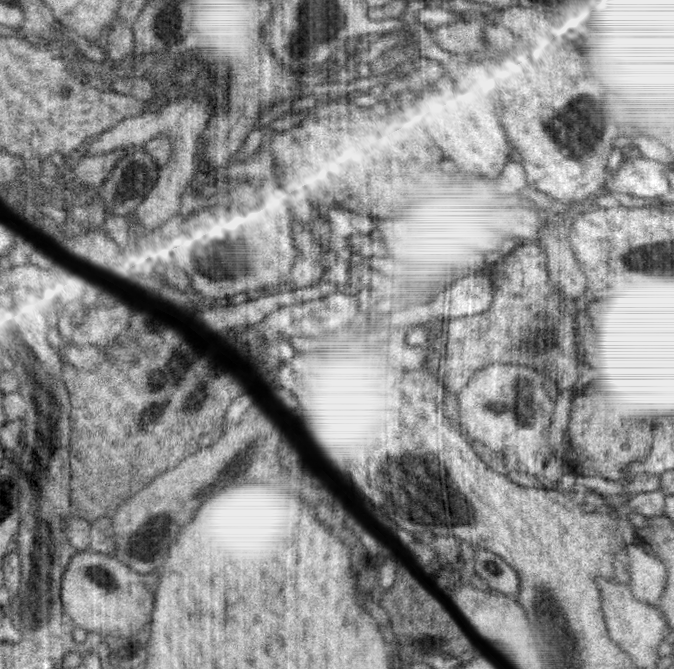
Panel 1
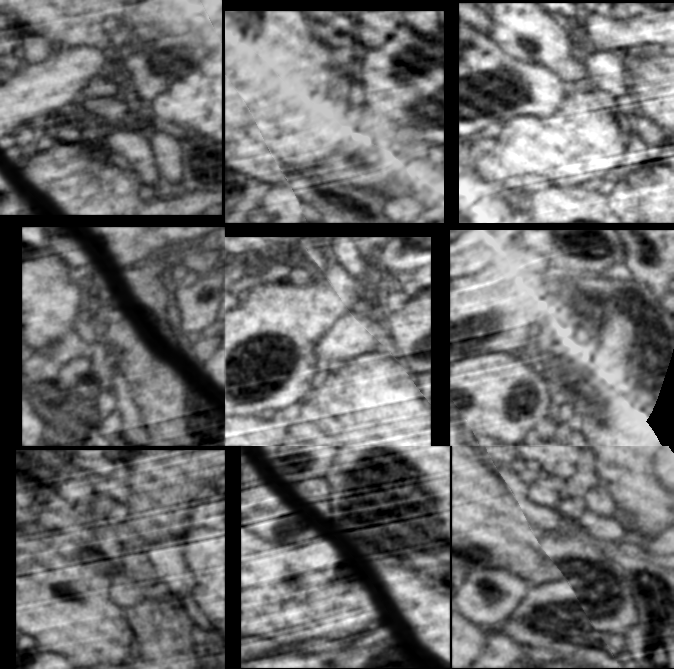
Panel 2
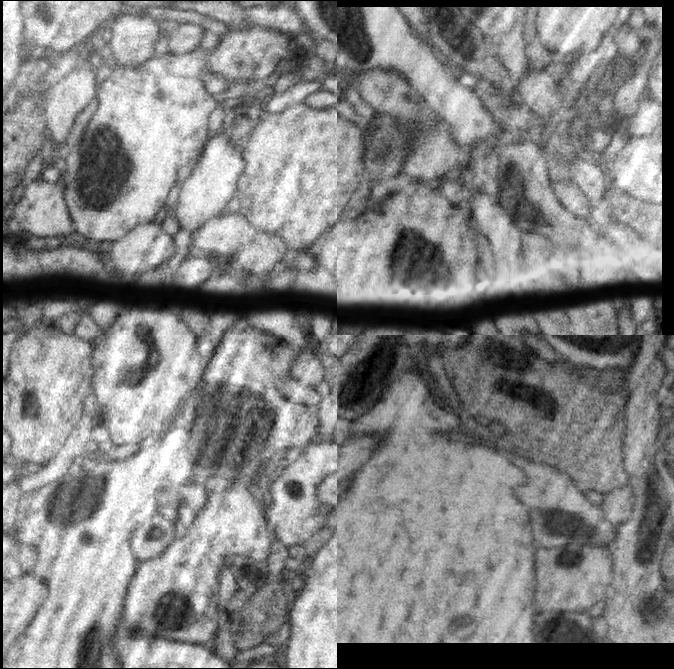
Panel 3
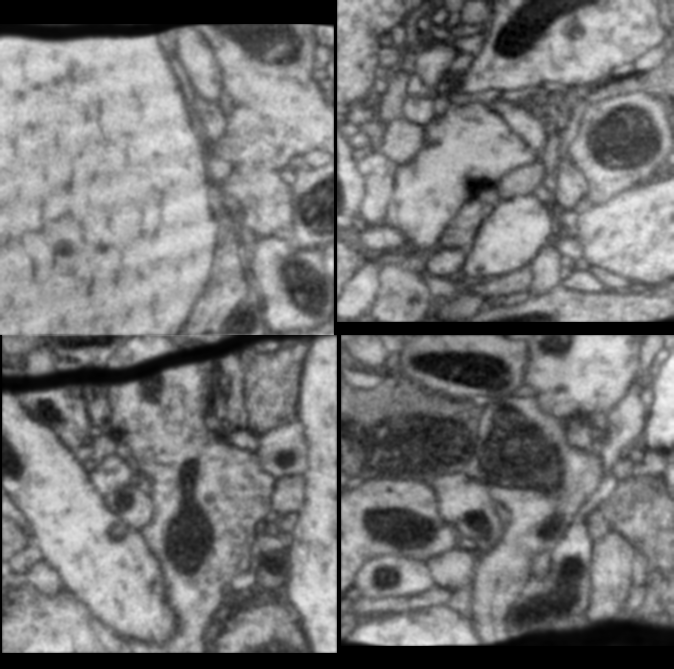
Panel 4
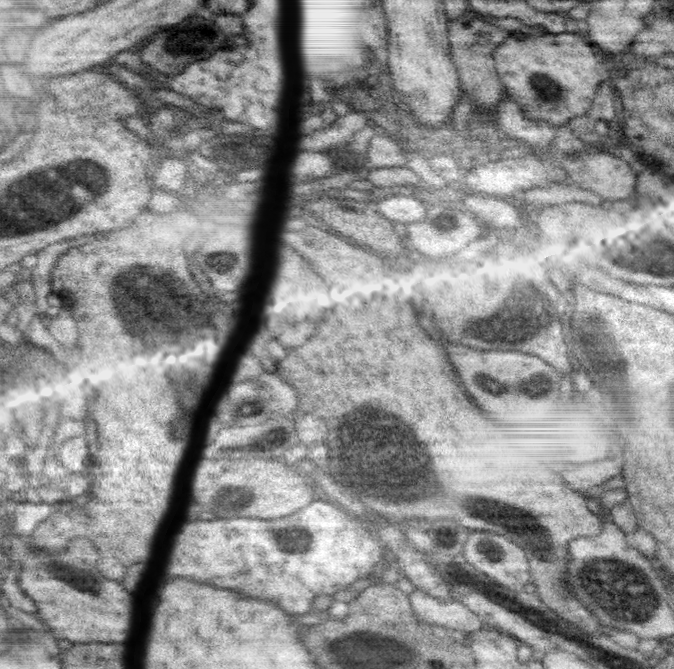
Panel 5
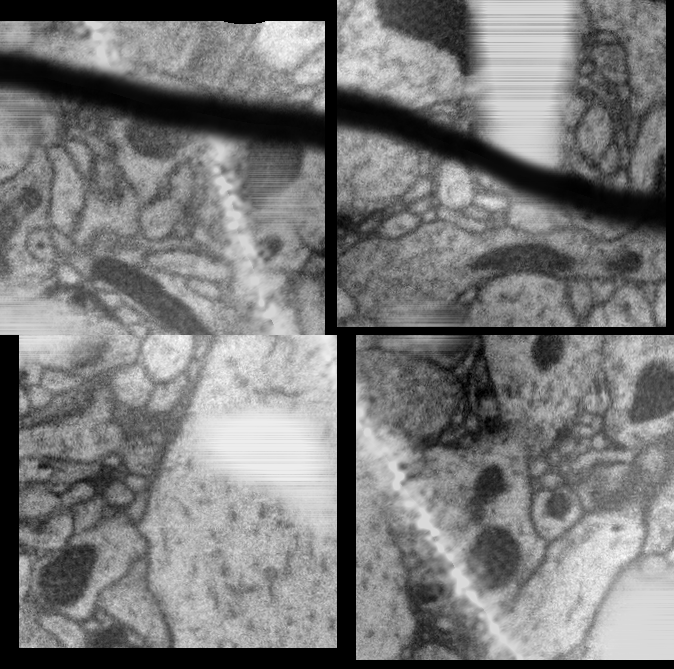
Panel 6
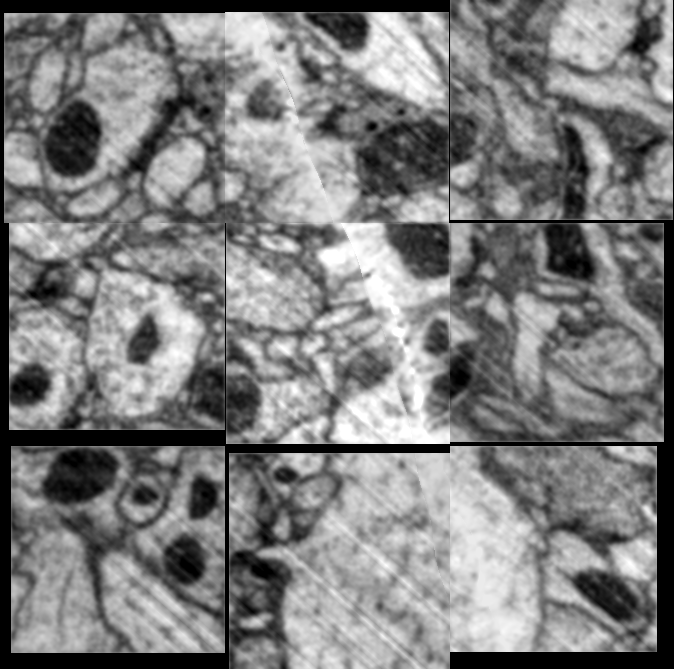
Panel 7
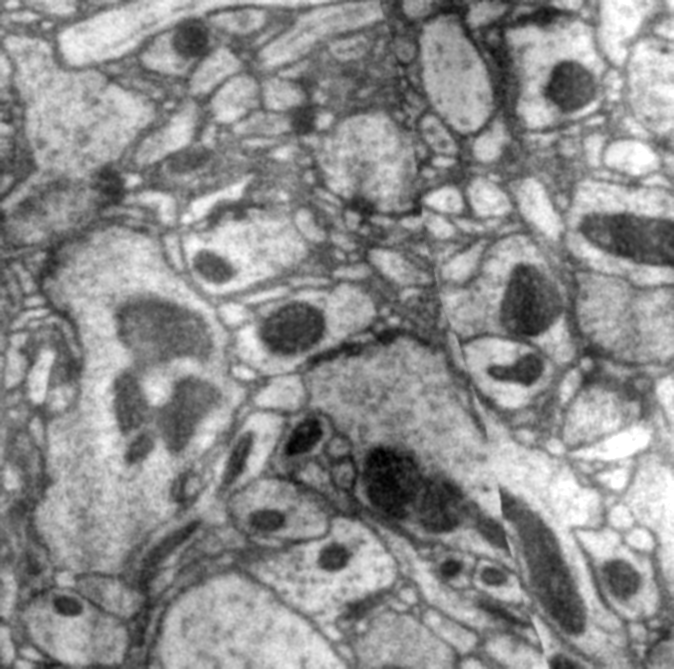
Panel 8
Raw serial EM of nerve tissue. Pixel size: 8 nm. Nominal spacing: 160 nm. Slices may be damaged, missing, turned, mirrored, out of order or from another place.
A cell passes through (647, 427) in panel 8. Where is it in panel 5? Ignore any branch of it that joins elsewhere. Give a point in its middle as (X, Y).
(580, 478)

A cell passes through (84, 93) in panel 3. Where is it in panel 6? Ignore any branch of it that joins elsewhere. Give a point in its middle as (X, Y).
(596, 130)

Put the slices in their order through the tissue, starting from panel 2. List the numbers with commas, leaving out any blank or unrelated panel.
2, 5, 8, 1, 3, 7, 6, 4

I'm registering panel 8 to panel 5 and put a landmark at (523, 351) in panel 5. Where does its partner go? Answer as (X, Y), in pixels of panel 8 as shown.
(518, 338)

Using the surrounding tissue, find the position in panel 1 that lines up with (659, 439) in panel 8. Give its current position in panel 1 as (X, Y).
(658, 468)

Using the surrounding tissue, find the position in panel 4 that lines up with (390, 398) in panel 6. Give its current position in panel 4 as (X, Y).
(296, 396)

